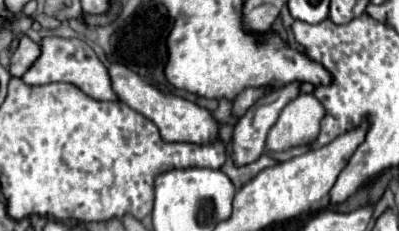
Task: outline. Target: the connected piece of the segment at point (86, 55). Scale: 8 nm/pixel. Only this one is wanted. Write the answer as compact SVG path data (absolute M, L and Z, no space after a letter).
M47 37L41 43L41 55L39 59L27 69L23 75L23 81L27 85L47 85L47 83L71 83L79 87L83 93L97 101L115 101L117 95L111 89L107 67L97 59L93 49L83 39L61 39L61 37Z

